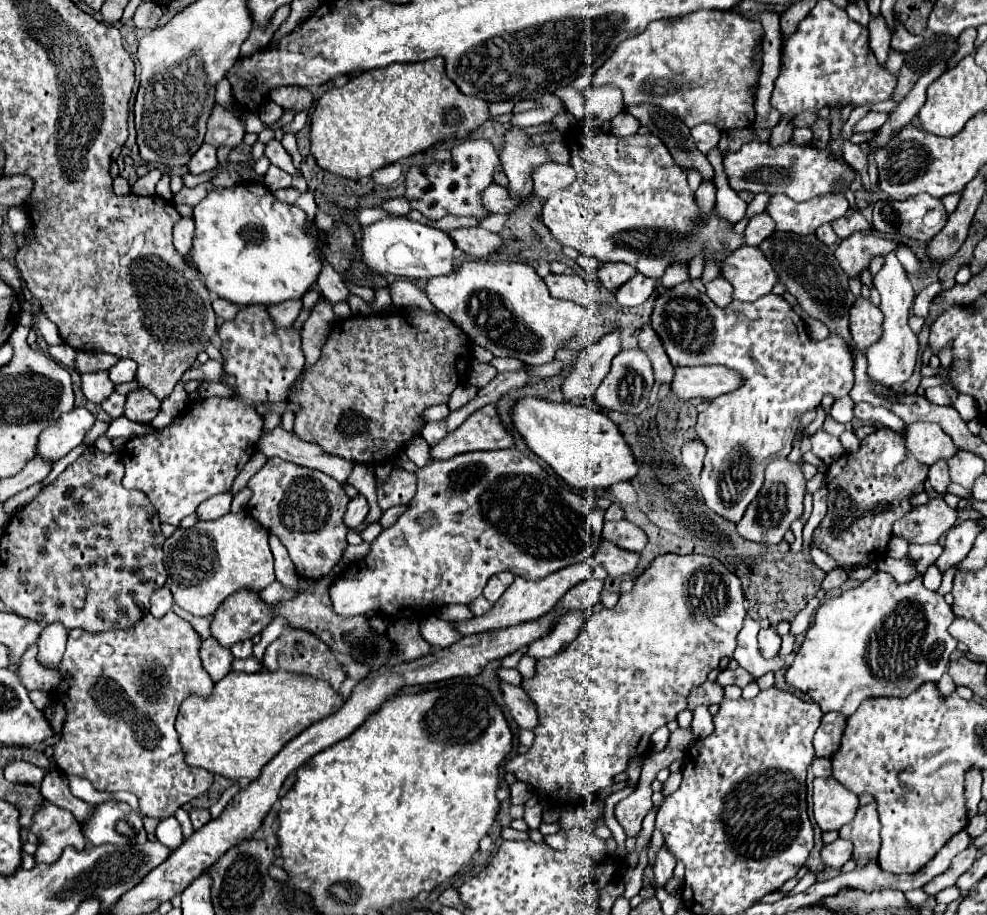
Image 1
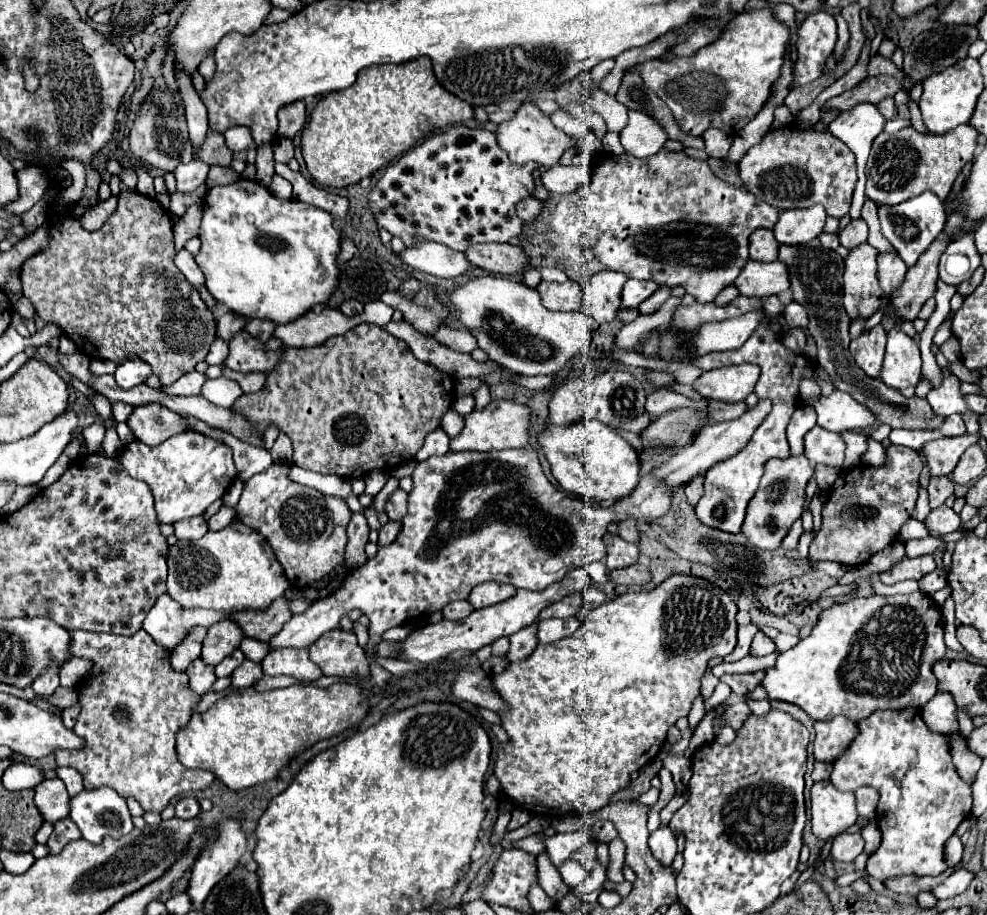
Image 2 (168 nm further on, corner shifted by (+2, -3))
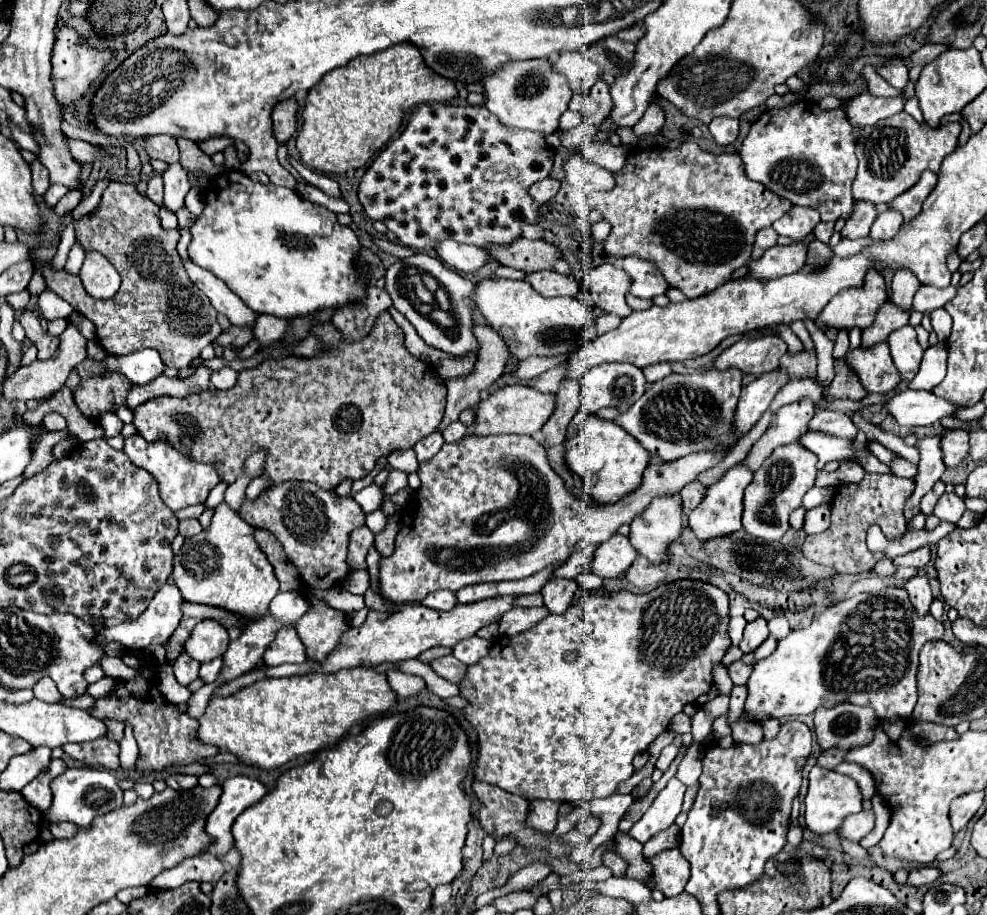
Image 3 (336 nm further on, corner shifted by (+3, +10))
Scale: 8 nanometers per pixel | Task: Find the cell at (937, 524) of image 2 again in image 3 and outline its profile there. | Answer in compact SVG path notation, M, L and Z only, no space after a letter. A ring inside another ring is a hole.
M944 493L938 499L936 507L934 507L934 515L940 521L952 521L952 523L956 523L962 517L964 509L966 509L964 507L964 499L960 499L956 493Z

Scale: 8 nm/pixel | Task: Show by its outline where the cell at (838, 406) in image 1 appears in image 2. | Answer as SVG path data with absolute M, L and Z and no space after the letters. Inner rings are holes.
M835 390L829 396L817 396L813 402L799 400L799 404L807 404L817 412L817 424L831 432L845 432L845 430L867 430L871 428L877 418L871 410L865 410L859 402L855 402L849 394Z

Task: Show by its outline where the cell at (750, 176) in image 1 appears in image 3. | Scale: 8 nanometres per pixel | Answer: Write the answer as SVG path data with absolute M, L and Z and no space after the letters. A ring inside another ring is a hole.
M800 101L794 107L772 109L760 115L742 141L738 155L752 181L766 185L794 205L818 209L822 221L836 221L838 217L846 219L852 213L854 197L850 187L858 167L854 151L852 127L848 125L844 111L822 111L812 101Z

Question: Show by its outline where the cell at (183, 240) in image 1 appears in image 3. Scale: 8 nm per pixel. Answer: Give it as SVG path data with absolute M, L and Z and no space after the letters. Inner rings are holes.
M190 257L182 261L184 269L190 277L190 281L204 293L208 295L210 303L214 305L214 309L222 315L226 315L230 319L232 325L252 325L256 321L256 313L252 309L248 309L244 305L244 301L240 301L240 297L236 297L234 293L230 293L230 289L224 285L224 281L220 281L216 275L212 275L210 271L198 267Z

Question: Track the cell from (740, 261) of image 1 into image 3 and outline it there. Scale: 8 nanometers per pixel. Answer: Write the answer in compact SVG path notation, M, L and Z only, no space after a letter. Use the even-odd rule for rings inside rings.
M774 245L760 259L748 261L748 277L754 279L774 279L782 275L792 275L800 271L806 261L806 245Z

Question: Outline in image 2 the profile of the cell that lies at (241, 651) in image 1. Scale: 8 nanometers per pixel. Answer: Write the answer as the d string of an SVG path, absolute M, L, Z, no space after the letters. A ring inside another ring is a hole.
M235 650L229 658L225 658L217 668L215 668L215 674L217 674L217 678L223 678L223 676L231 676L233 674L233 670L237 668L237 666L241 666L241 662L245 660L245 656L243 656L243 652L241 650Z

